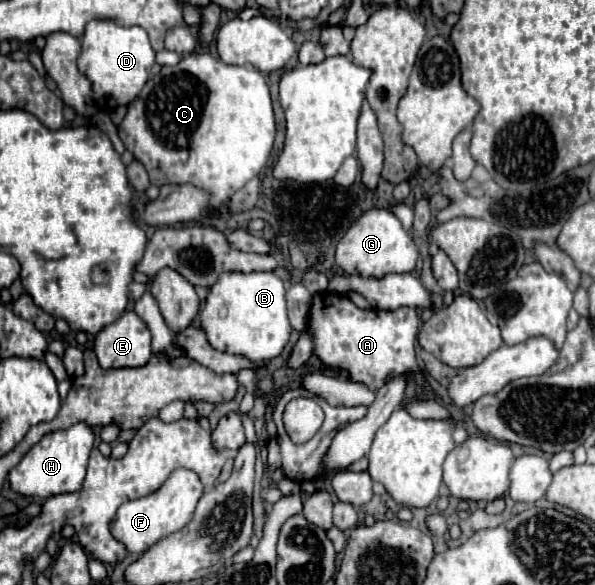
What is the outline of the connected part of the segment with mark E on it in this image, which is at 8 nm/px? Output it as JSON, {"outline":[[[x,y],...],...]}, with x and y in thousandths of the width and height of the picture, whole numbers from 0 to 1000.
{"outline":[[[213,530],[197,550],[173,561],[160,574],[156,598],[160,598],[160,605],[166,612],[166,622],[173,629],[230,629],[230,626],[244,626],[254,612],[254,568],[244,557],[244,550],[224,530]]]}

